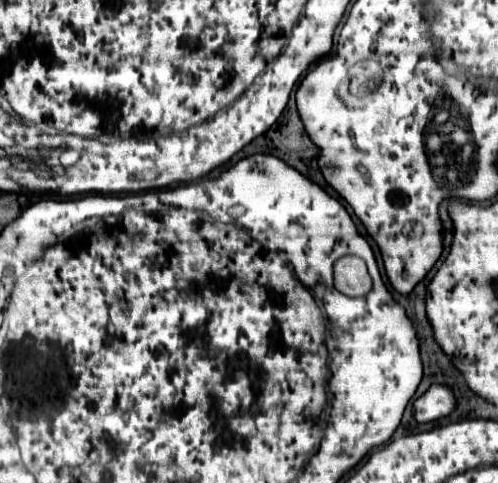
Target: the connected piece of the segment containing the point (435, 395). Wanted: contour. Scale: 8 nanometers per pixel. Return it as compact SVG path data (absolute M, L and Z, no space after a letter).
M431 385L415 403L415 419L419 423L429 423L429 421L437 421L441 417L447 417L449 413L453 413L457 407L455 395L451 391L451 387L447 385Z

